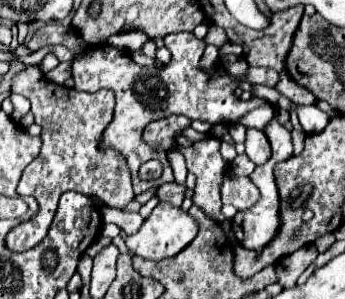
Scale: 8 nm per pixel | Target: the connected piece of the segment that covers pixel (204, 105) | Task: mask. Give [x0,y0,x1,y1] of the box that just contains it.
[73,32,267,194]

